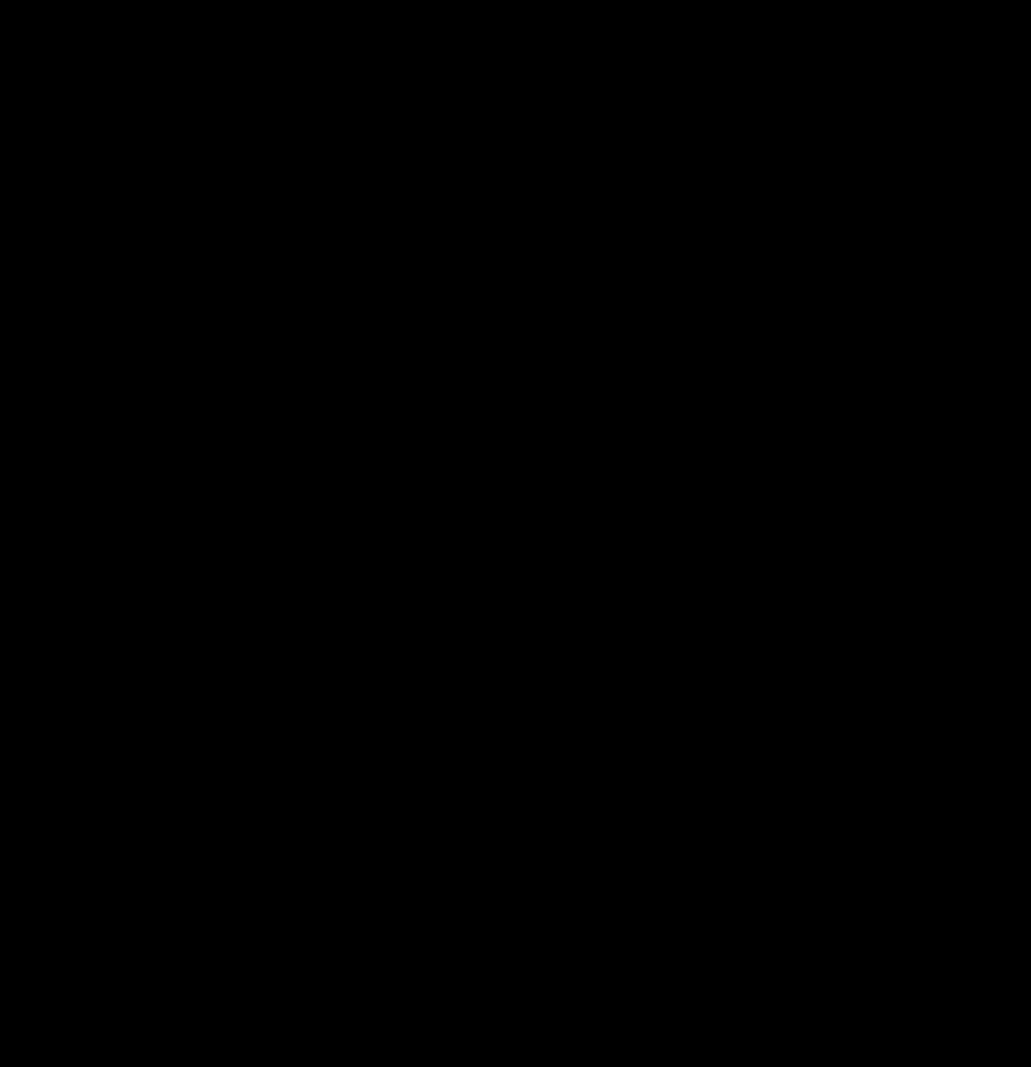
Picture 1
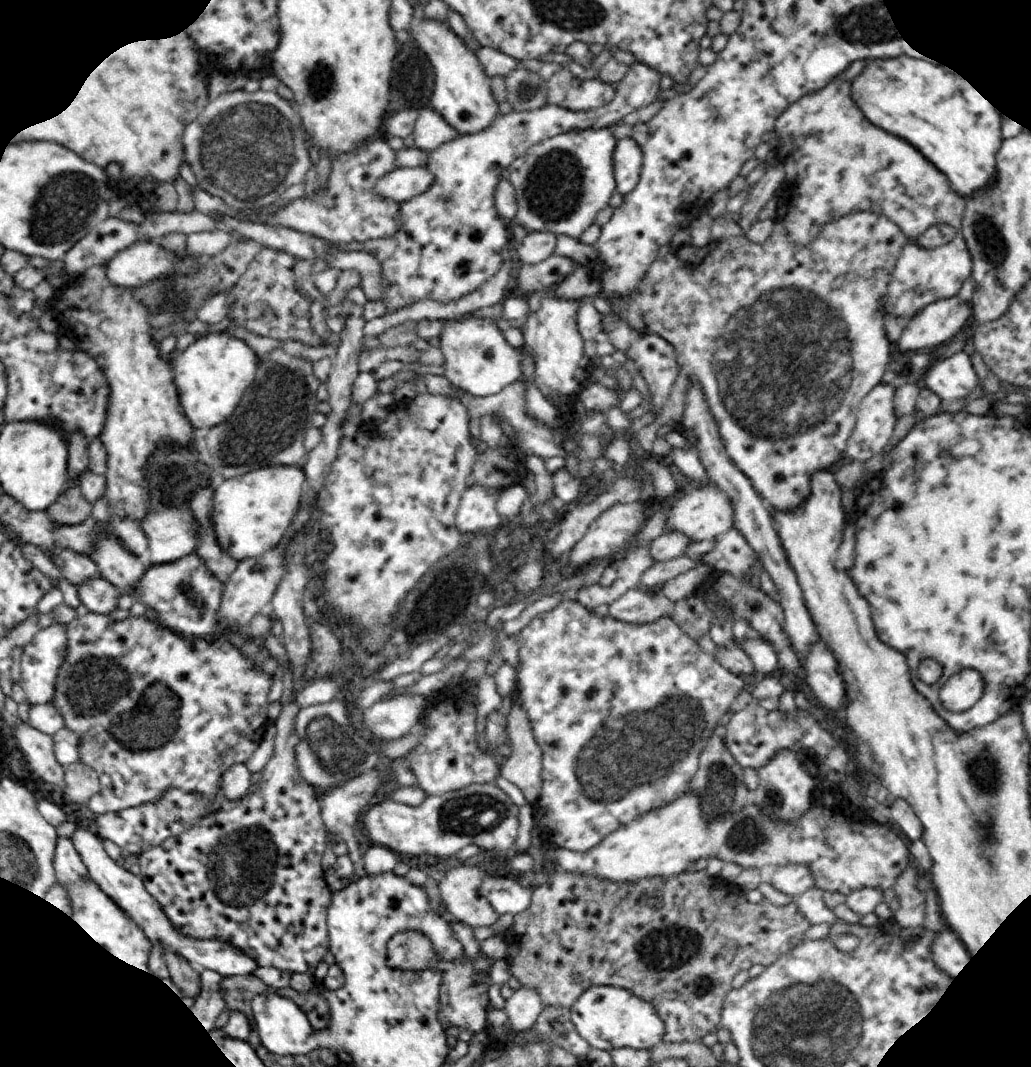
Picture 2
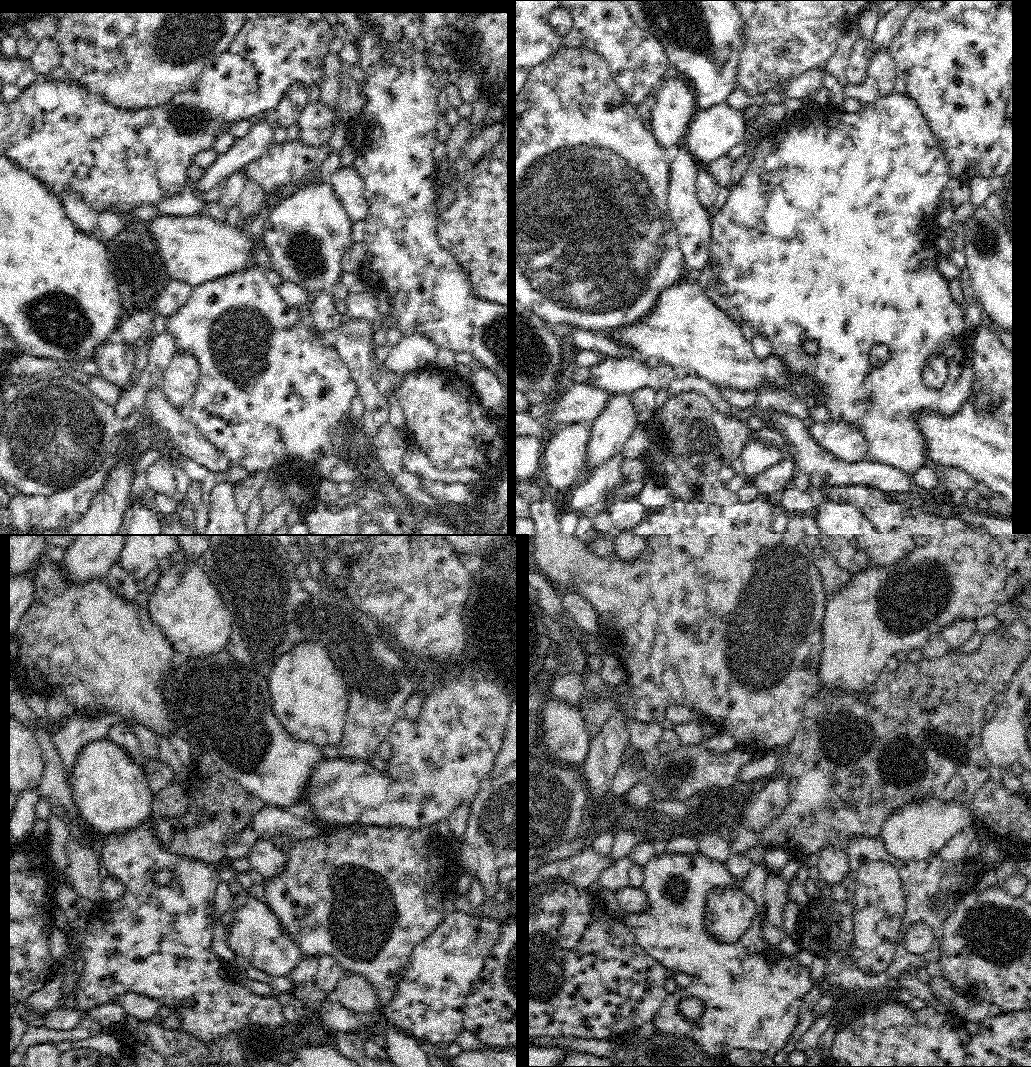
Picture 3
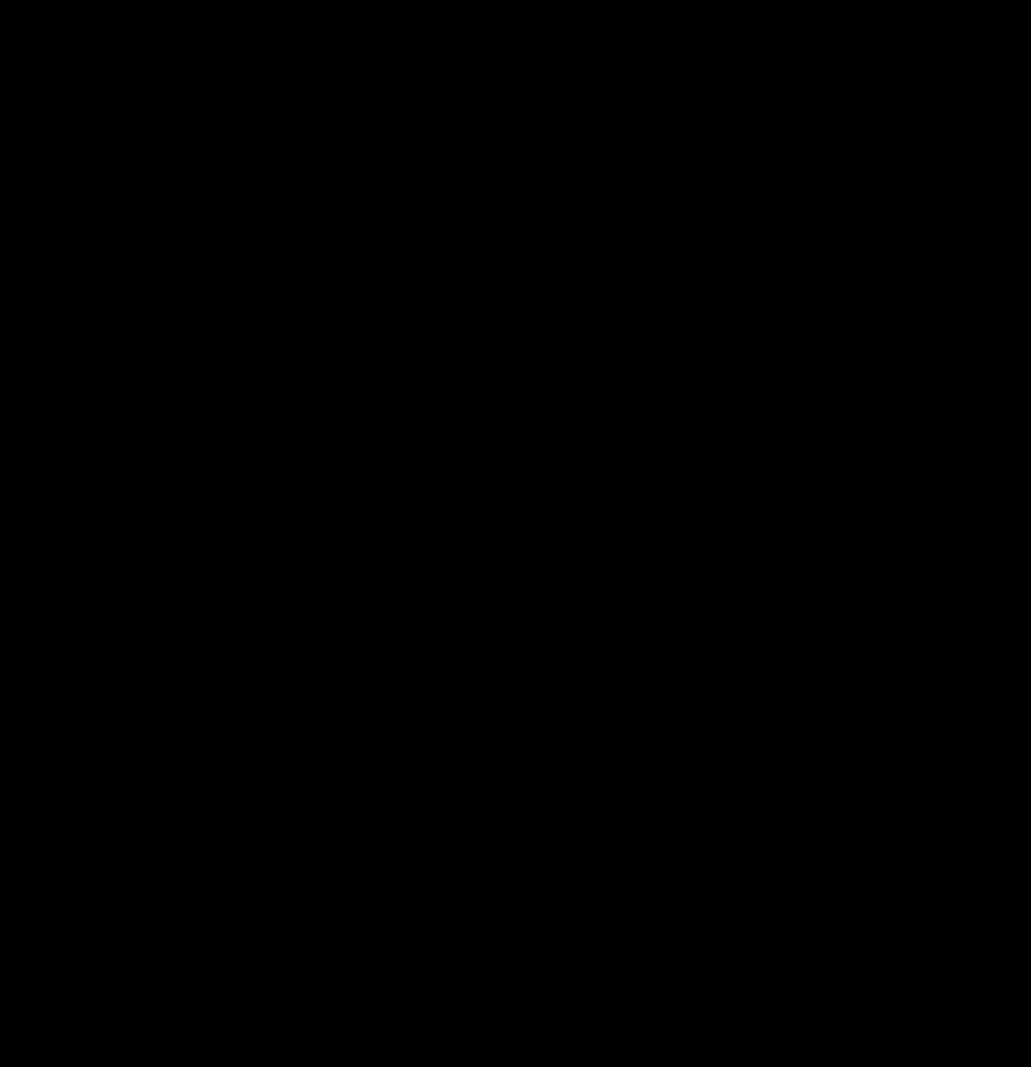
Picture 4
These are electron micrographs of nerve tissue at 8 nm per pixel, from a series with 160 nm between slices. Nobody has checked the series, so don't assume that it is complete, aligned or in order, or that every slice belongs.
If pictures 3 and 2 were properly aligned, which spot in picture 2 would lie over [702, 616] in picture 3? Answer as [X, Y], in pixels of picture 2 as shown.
[593, 710]

